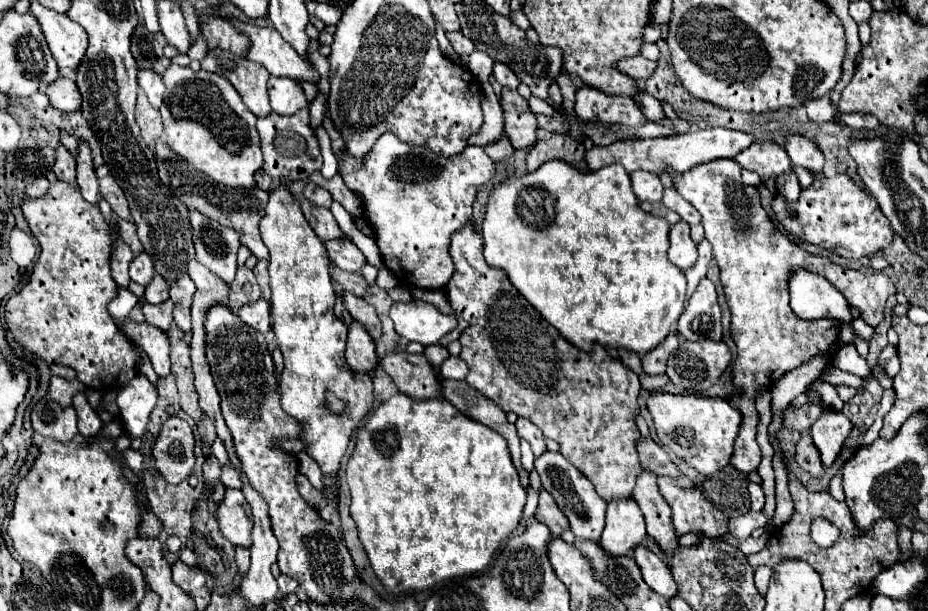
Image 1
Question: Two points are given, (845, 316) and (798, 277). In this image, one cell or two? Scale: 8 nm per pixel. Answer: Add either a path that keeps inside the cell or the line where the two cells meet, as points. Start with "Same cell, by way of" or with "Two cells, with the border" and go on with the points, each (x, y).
Same cell, by way of (826, 301)

